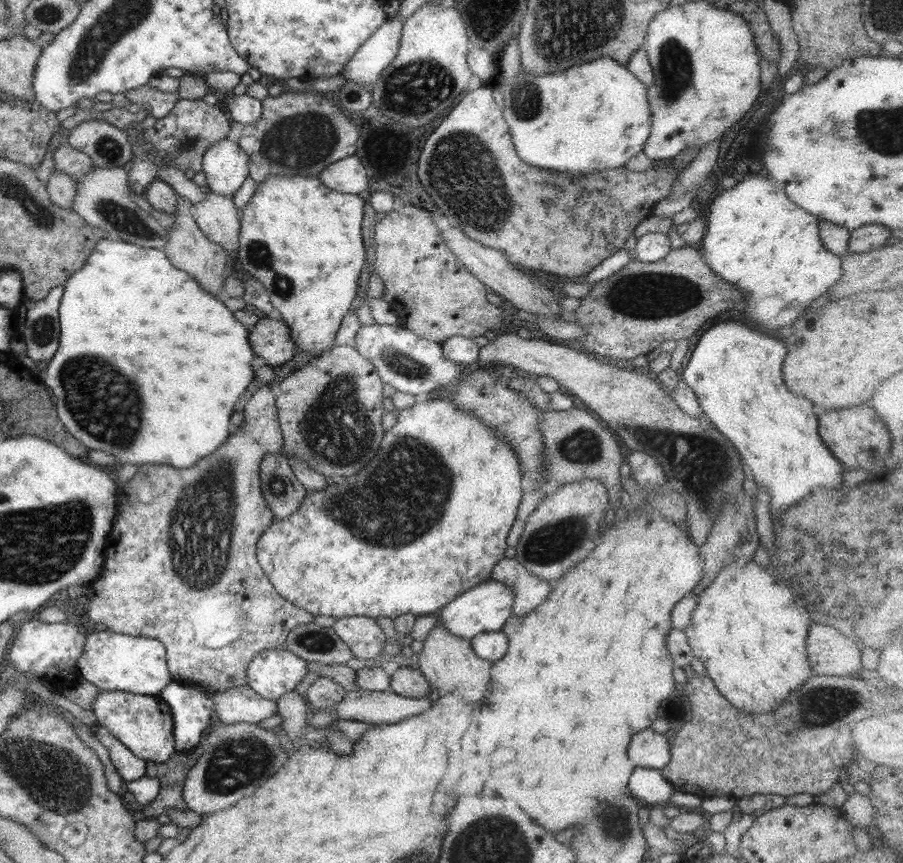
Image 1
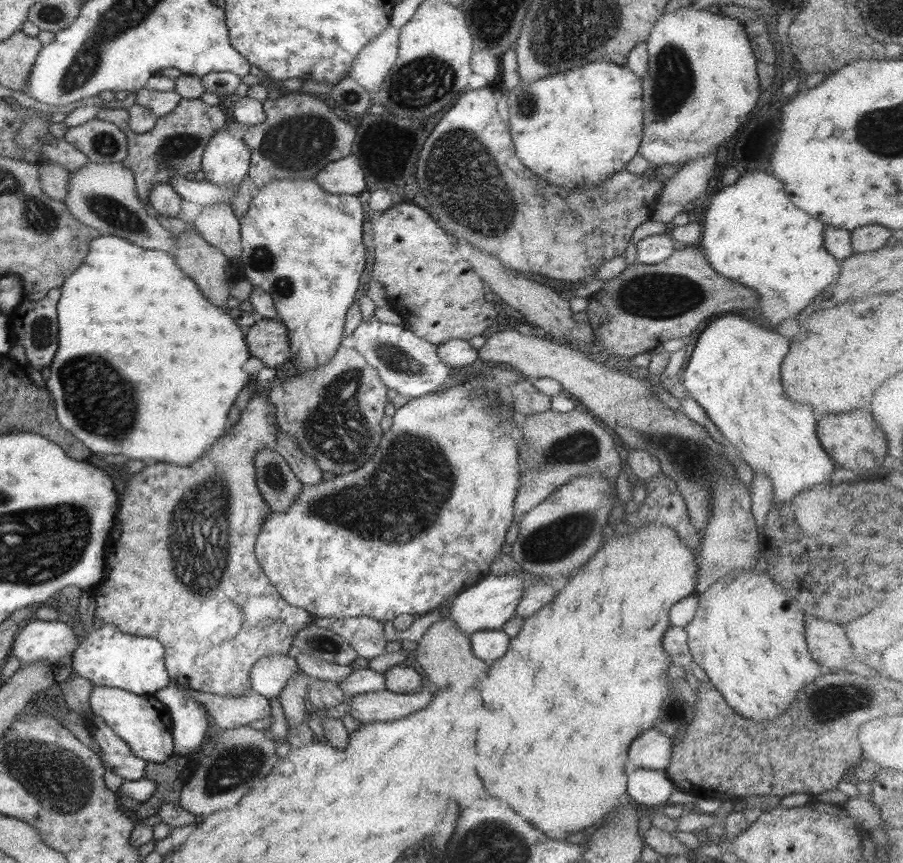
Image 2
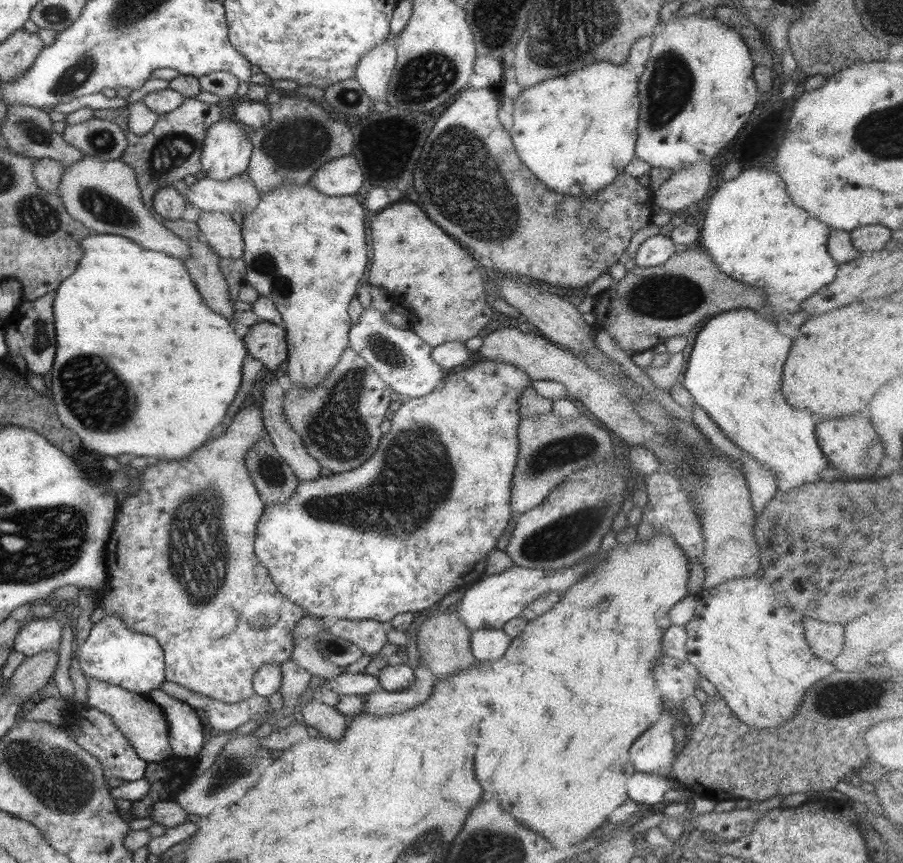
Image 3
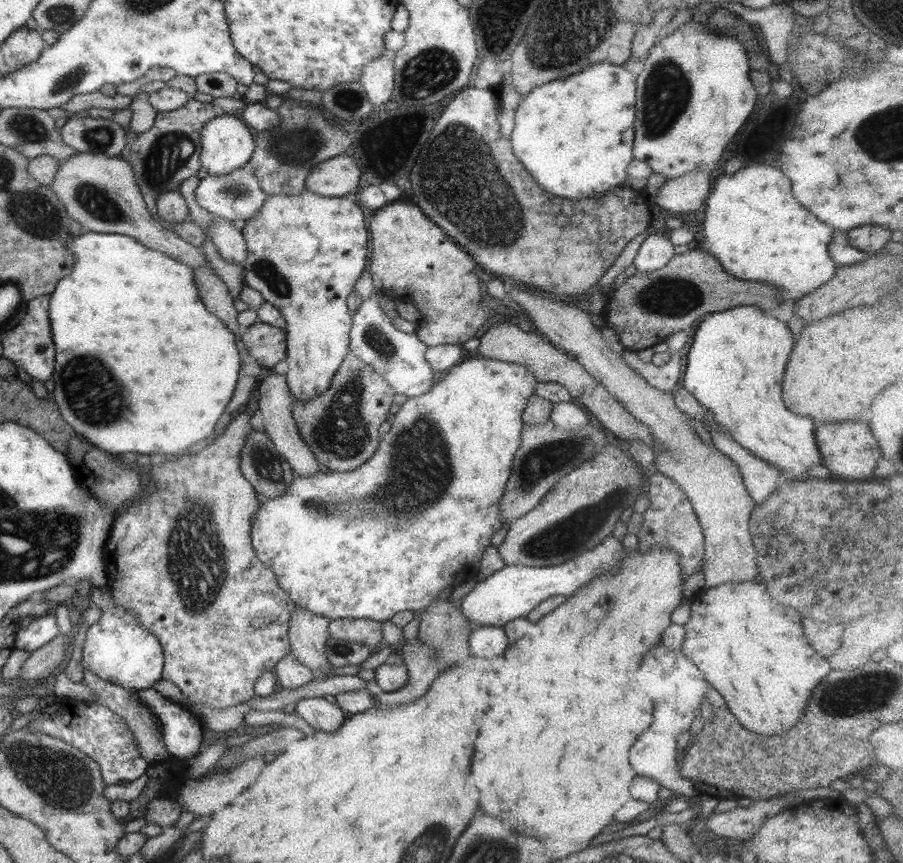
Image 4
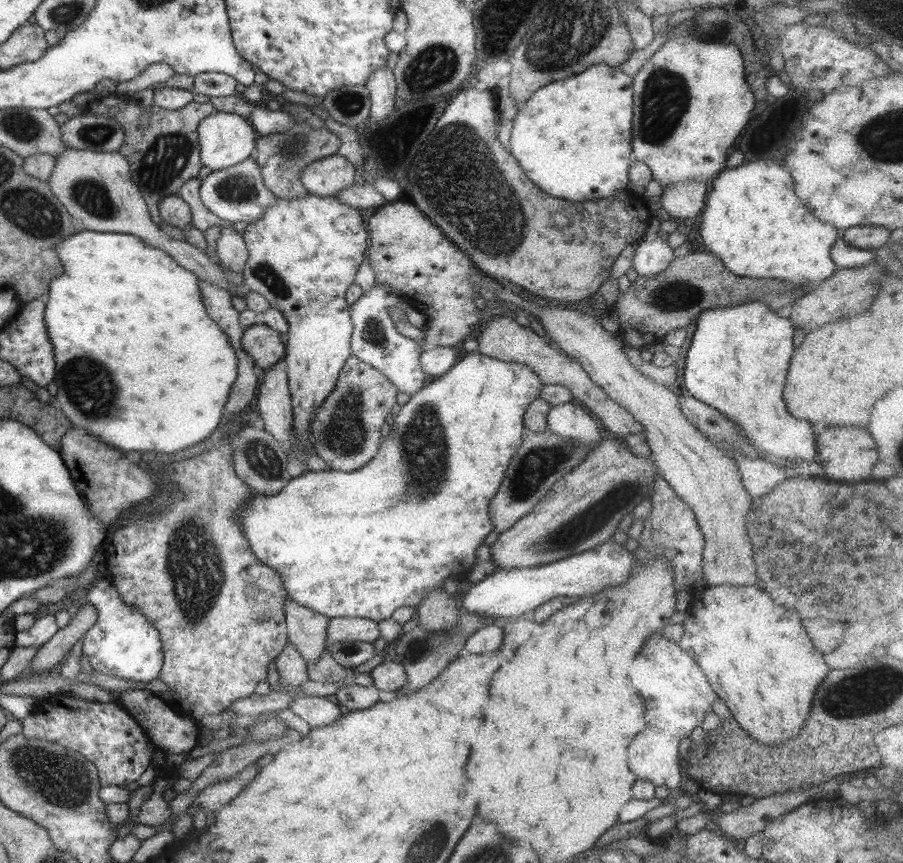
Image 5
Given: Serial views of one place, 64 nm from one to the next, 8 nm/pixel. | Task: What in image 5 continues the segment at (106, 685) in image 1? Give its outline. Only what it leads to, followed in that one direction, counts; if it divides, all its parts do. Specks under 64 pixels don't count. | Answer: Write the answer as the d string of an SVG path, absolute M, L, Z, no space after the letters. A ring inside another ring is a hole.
M97 578L85 598L95 607L97 618L93 627L81 639L82 658L93 670L107 676L136 683L157 679L163 658L162 642L155 628L143 618L138 608L119 600L117 590L107 578Z

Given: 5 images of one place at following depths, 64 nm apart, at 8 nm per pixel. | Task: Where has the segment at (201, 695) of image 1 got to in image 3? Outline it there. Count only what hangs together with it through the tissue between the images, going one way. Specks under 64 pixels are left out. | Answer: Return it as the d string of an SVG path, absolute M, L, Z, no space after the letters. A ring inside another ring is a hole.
M161 688L151 690L146 696L164 714L172 754L194 758L203 744L203 722L195 709L163 693Z

